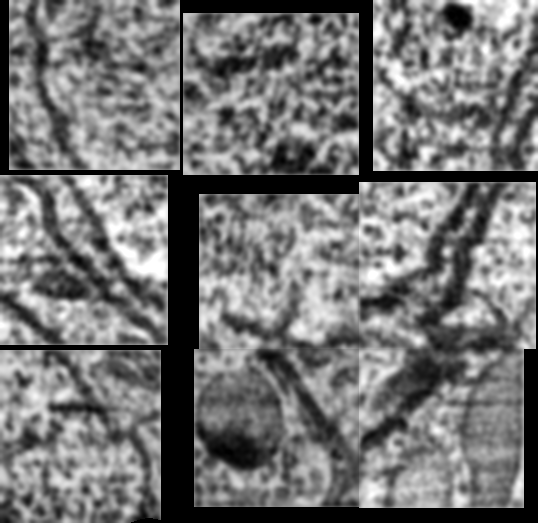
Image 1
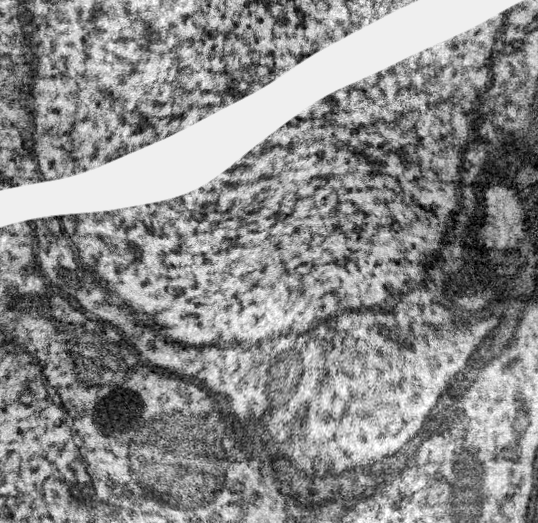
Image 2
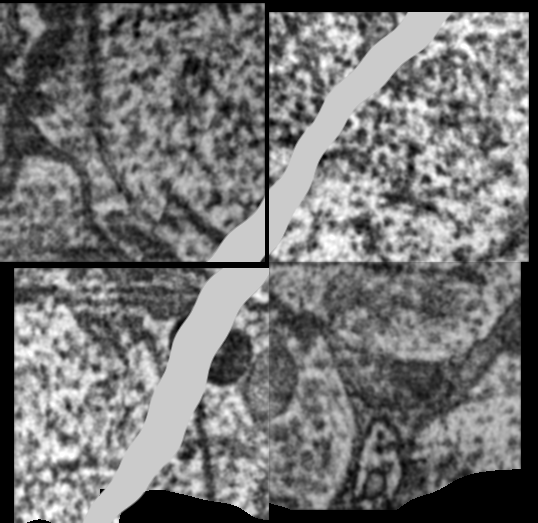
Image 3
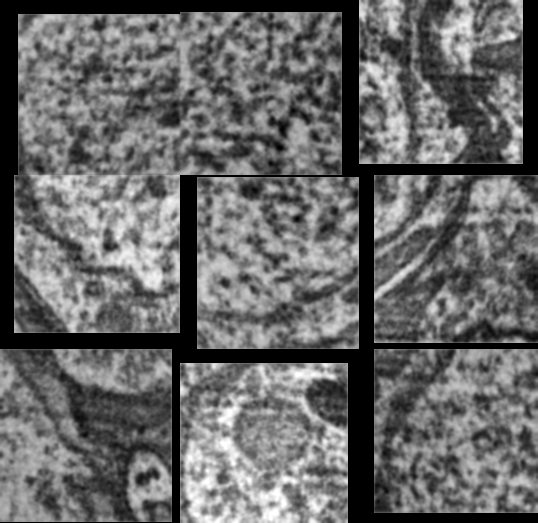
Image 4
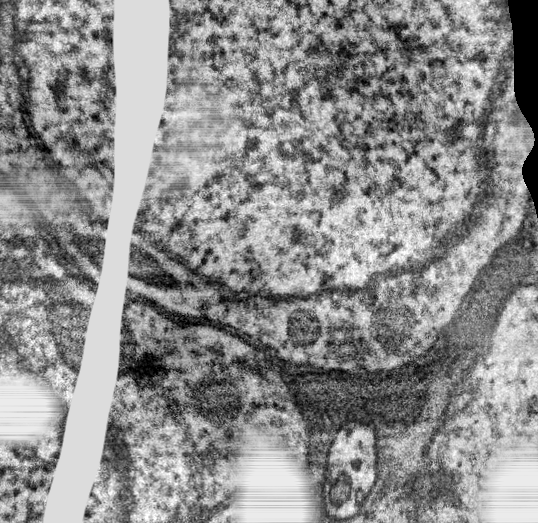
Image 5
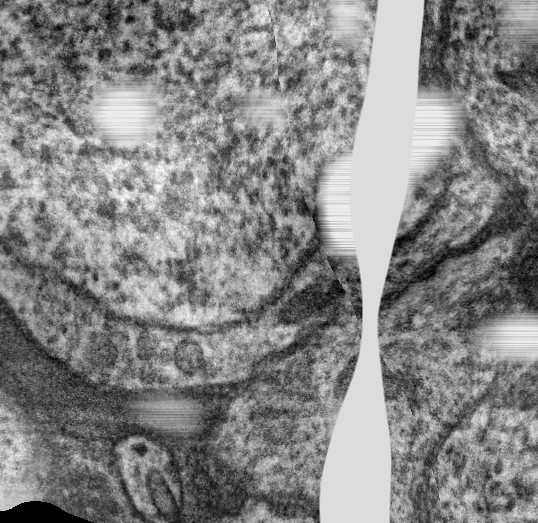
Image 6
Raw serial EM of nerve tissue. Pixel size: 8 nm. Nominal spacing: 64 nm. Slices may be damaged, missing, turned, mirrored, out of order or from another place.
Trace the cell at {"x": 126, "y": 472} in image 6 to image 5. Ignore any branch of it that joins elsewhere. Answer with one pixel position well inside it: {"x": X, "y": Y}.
{"x": 354, "y": 454}

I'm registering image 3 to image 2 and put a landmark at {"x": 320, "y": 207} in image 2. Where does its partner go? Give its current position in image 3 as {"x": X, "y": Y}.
{"x": 398, "y": 156}

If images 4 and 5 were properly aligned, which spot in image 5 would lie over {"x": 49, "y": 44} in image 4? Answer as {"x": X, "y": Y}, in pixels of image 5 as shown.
{"x": 447, "y": 4}

